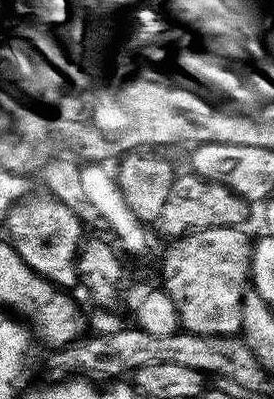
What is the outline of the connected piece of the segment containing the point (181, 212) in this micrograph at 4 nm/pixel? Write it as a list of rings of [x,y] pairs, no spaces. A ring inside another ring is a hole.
[[[183,171],[175,176],[154,227],[166,236],[166,239],[177,239],[195,229],[232,229],[245,226],[245,221],[250,217],[250,209],[251,202],[236,195],[236,191],[232,191],[224,183],[216,183],[212,179],[204,179],[195,173]]]

